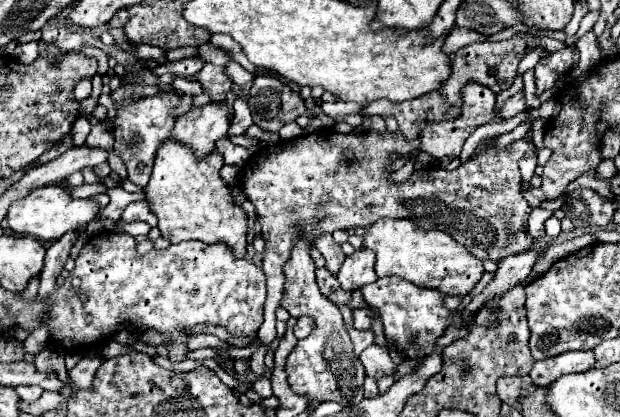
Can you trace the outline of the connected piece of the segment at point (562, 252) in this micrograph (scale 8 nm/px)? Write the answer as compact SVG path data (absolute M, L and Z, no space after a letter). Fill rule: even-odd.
M584 234L584 236L574 238L574 240L570 240L570 242L550 244L548 250L546 250L546 254L536 262L534 270L538 270L538 274L544 274L556 260L560 260L560 258L564 258L564 256L568 256L568 254L572 254L572 252L576 252L576 250L588 246L588 244L592 244L592 242L594 242L592 234Z

